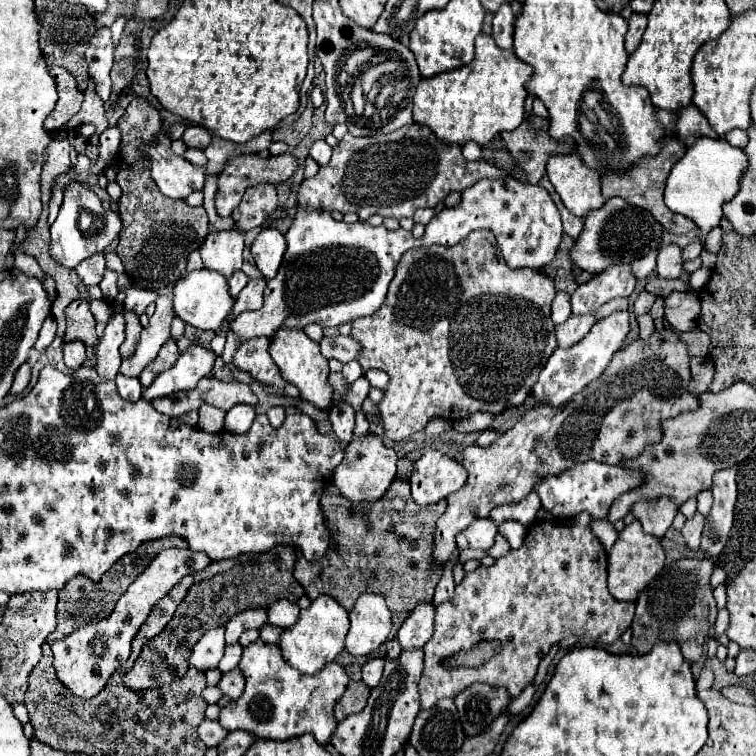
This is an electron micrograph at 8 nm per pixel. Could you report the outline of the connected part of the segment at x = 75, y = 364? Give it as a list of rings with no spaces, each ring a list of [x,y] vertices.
[[[71,341],[63,345],[63,357],[65,357],[65,365],[75,371],[85,363],[85,345],[79,341]]]

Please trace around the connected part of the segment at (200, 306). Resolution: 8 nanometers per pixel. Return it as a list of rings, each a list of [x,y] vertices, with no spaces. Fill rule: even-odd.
[[[199,269],[181,277],[173,287],[173,295],[175,295],[175,301],[173,301],[175,315],[181,317],[187,325],[193,325],[197,329],[217,331],[223,325],[223,321],[229,317],[235,305],[235,299],[229,293],[227,279],[221,273],[207,271],[207,269]]]

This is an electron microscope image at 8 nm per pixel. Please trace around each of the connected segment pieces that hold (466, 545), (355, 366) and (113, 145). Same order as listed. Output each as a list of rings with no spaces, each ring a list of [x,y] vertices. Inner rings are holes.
[[[475,519],[465,531],[457,535],[459,549],[489,549],[495,541],[497,525],[493,519]]]
[[[351,361],[351,363],[343,365],[341,372],[347,383],[353,383],[353,379],[359,379],[359,377],[363,375],[363,371],[361,371],[361,365],[359,365],[357,361]]]
[[[109,127],[99,135],[99,145],[97,145],[99,159],[95,161],[95,171],[104,170],[113,162],[113,157],[119,151],[119,143],[121,143],[121,133],[115,127]]]

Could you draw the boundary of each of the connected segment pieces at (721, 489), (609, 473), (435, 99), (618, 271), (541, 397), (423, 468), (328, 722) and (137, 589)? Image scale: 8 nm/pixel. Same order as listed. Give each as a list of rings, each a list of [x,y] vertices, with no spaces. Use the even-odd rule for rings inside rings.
[[[723,469],[713,477],[713,509],[705,519],[701,551],[705,557],[715,559],[723,551],[729,531],[733,527],[733,509],[737,501],[737,483],[735,483],[735,469]]]
[[[587,461],[583,465],[575,465],[575,469],[567,469],[567,473],[561,473],[559,477],[547,477],[547,481],[541,481],[535,491],[543,501],[543,509],[553,517],[575,517],[577,513],[587,511],[595,519],[605,519],[609,513],[609,505],[623,493],[643,485],[643,481],[645,475],[641,469],[611,467],[605,463]]]
[[[479,35],[475,39],[475,59],[469,65],[463,65],[453,71],[445,71],[423,79],[413,97],[415,101],[415,123],[427,125],[441,141],[465,145],[467,141],[475,141],[477,145],[485,145],[501,131],[513,131],[525,119],[525,99],[527,99],[527,83],[533,75],[533,67],[519,61],[511,49],[501,49],[493,41],[491,35]]]
[[[611,265],[611,269],[583,283],[571,295],[573,315],[595,313],[601,305],[605,305],[611,299],[631,297],[633,289],[635,289],[635,277],[631,265]]]
[[[619,311],[605,319],[599,319],[591,327],[591,331],[583,337],[583,341],[579,341],[577,345],[569,349],[561,349],[561,347],[555,349],[555,353],[549,357],[547,365],[543,367],[533,387],[533,397],[551,407],[563,407],[567,401],[571,401],[577,393],[581,393],[587,385],[595,383],[605,373],[613,355],[621,349],[627,333],[629,333],[629,313],[627,311]]]
[[[433,419],[427,427],[425,427],[425,447],[423,447],[423,455],[415,461],[415,469],[413,469],[413,475],[409,479],[411,483],[411,493],[413,493],[413,499],[417,505],[421,507],[429,507],[429,505],[435,505],[437,501],[445,499],[449,493],[455,493],[459,491],[465,481],[467,481],[467,471],[463,469],[461,463],[457,463],[455,459],[443,455],[439,449],[437,449],[437,443],[439,439],[449,433],[453,427],[451,423],[445,423],[443,419]]]
[[[259,639],[243,651],[243,657],[239,661],[239,669],[241,669],[245,681],[247,681],[245,691],[237,701],[227,703],[219,713],[219,723],[227,731],[241,729],[241,731],[251,733],[255,739],[275,739],[275,741],[285,741],[285,739],[291,739],[291,737],[297,737],[297,735],[303,735],[303,733],[311,733],[315,737],[315,741],[319,741],[319,745],[329,745],[331,743],[331,737],[333,737],[335,727],[337,727],[333,707],[337,705],[337,701],[341,699],[343,691],[347,689],[347,685],[351,681],[349,675],[345,673],[345,669],[339,663],[331,663],[323,671],[319,671],[315,677],[307,677],[283,659],[283,653],[279,651],[279,645],[275,645],[275,643],[269,645],[269,643]]]
[[[175,547],[163,549],[149,563],[149,567],[129,585],[125,595],[121,595],[121,599],[117,601],[117,605],[109,617],[105,617],[97,623],[89,623],[89,625],[77,629],[75,633],[71,633],[69,637],[59,639],[51,645],[51,651],[55,657],[53,667],[57,671],[59,681],[73,695],[77,695],[81,699],[91,699],[93,695],[97,695],[105,687],[111,673],[115,669],[119,669],[121,663],[127,661],[127,657],[131,653],[131,639],[135,637],[135,633],[147,619],[153,605],[159,599],[163,599],[179,583],[181,577],[185,577],[193,571],[205,569],[209,563],[211,563],[211,559],[205,553],[197,553],[191,549],[175,549]]]

